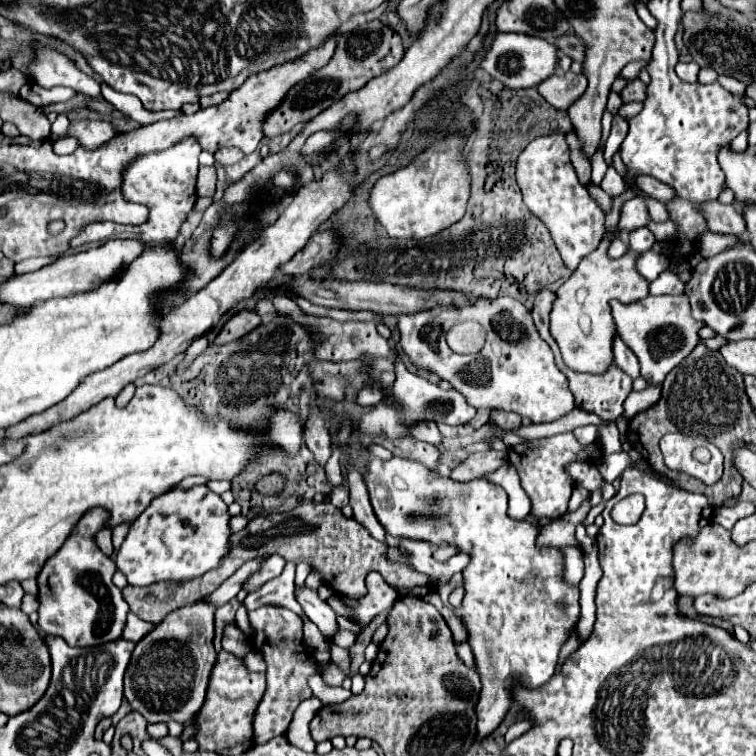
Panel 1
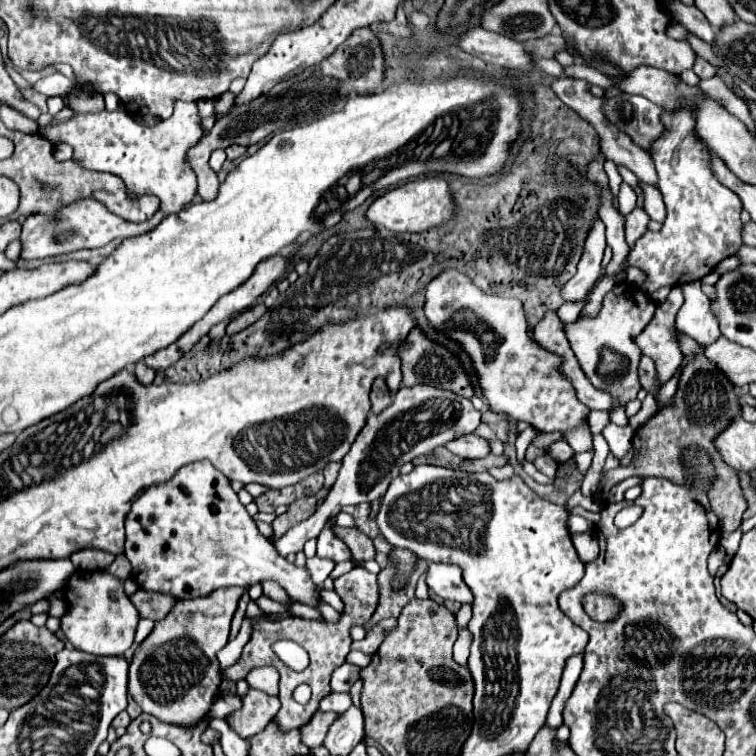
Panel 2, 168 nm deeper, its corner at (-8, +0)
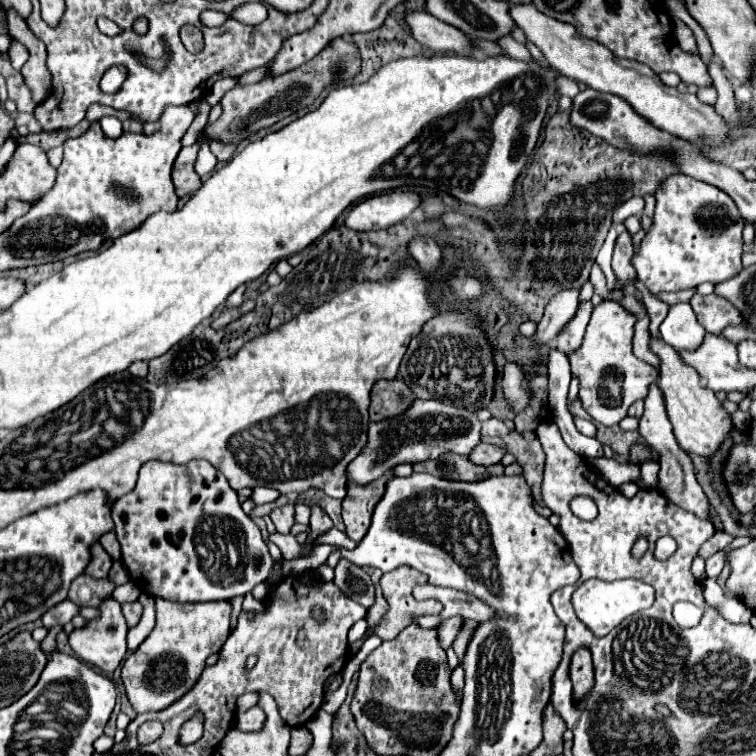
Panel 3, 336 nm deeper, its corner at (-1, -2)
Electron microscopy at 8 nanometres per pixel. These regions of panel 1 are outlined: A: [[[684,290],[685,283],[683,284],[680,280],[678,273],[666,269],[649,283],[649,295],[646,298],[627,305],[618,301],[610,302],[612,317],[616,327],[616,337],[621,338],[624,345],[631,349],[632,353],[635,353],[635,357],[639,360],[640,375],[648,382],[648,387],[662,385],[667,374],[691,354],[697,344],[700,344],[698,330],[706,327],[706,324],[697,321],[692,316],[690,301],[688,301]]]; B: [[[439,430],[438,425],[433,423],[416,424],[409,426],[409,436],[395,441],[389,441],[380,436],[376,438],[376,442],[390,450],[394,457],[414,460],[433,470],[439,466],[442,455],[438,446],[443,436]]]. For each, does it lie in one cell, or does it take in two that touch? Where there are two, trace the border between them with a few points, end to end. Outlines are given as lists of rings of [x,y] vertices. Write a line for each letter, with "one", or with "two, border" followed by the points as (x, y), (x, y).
A: two, border (683, 293), (666, 294), (649, 295)
B: two, border (410, 435), (424, 441), (437, 446)

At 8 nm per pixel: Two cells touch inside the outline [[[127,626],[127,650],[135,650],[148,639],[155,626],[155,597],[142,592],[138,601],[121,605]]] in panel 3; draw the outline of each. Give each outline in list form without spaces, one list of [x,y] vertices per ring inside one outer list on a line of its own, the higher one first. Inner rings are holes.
[[[143,591],[138,601],[143,606],[143,614],[139,624],[128,630],[127,650],[130,650],[130,652],[135,652],[140,644],[143,644],[144,640],[148,639],[155,626],[155,597]]]
[[[139,601],[122,604],[121,609],[129,628],[133,628],[136,624],[139,624],[143,614],[143,606]]]

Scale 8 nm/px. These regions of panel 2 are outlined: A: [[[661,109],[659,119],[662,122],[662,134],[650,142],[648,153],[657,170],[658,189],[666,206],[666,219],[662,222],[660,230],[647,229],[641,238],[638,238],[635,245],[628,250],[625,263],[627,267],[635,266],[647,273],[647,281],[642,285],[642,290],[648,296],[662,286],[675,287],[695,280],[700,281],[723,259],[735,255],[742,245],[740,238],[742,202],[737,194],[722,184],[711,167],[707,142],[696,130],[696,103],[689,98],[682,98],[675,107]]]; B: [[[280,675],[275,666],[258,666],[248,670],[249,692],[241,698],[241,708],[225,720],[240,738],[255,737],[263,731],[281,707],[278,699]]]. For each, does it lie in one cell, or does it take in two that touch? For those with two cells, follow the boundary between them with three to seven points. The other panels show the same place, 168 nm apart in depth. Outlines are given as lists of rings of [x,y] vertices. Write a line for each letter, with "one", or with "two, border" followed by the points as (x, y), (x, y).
A: one
B: two, border (249, 687), (263, 691), (276, 695)

